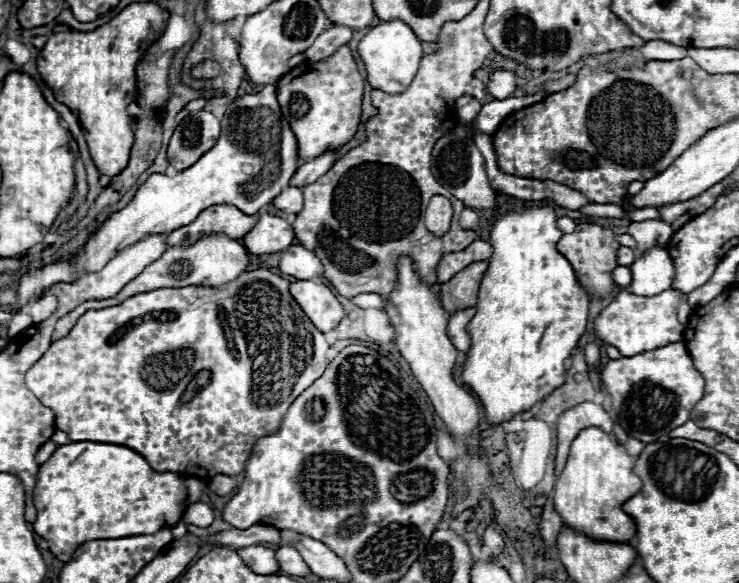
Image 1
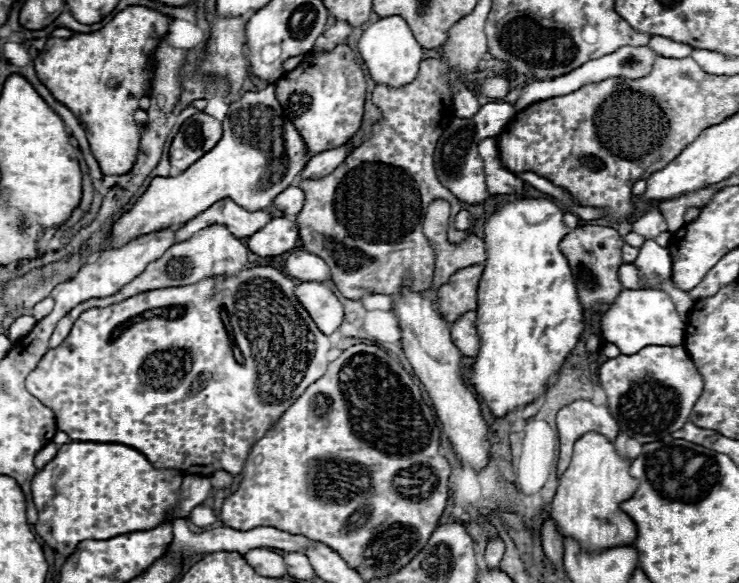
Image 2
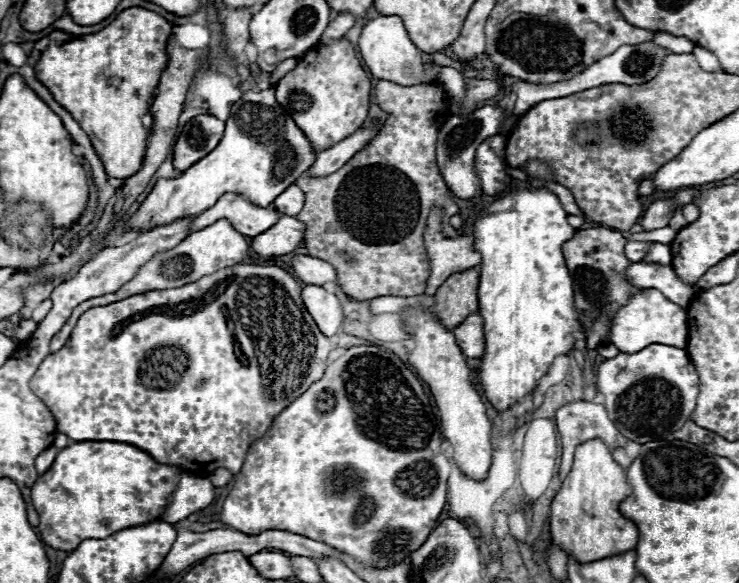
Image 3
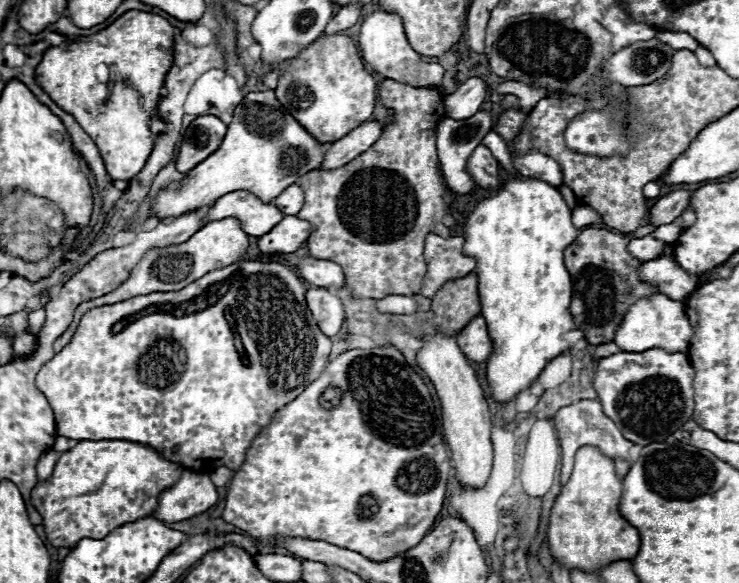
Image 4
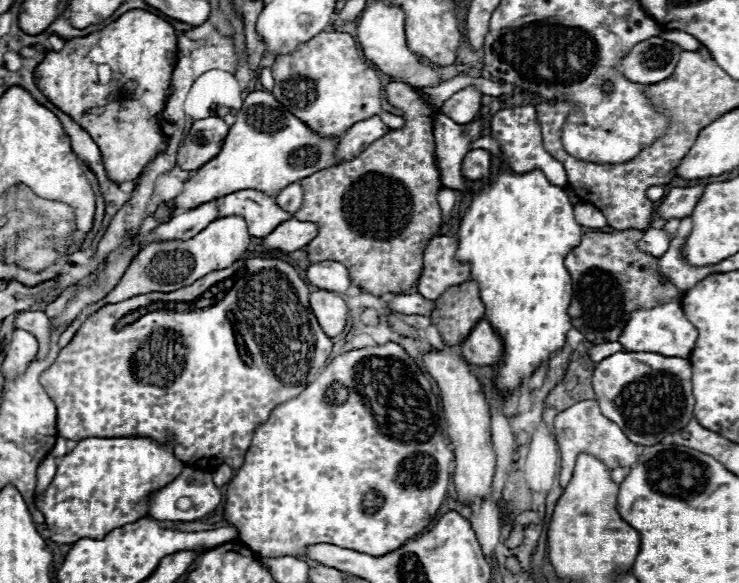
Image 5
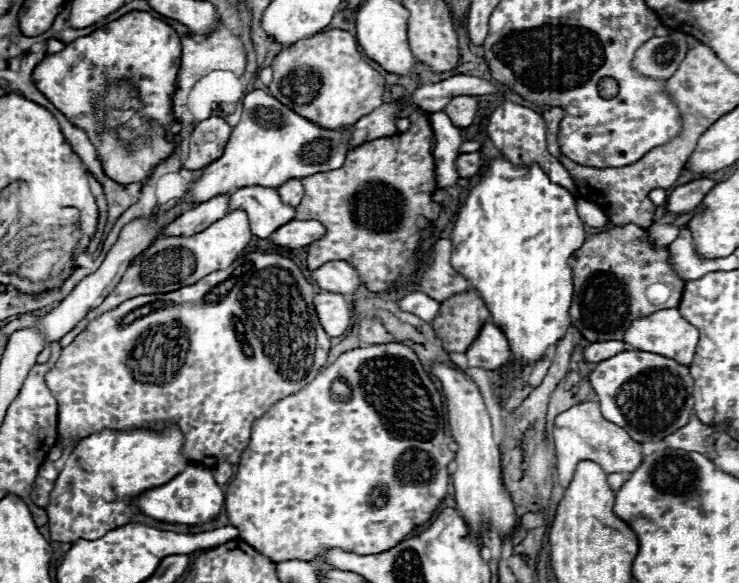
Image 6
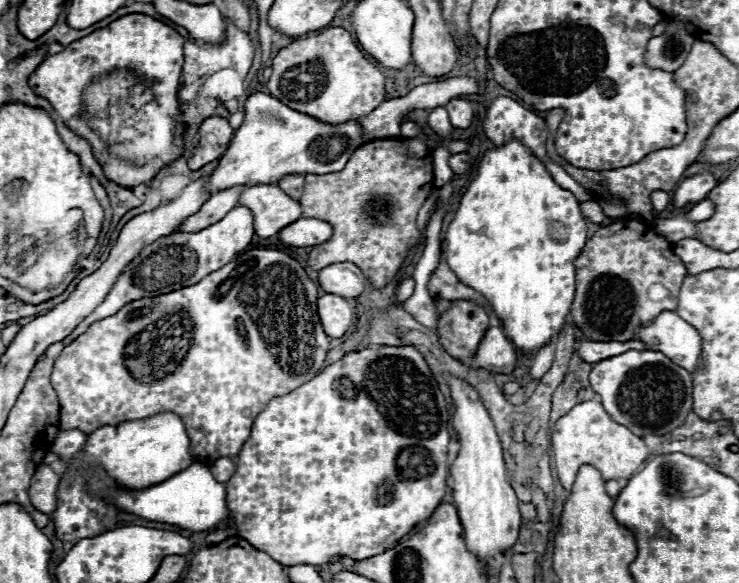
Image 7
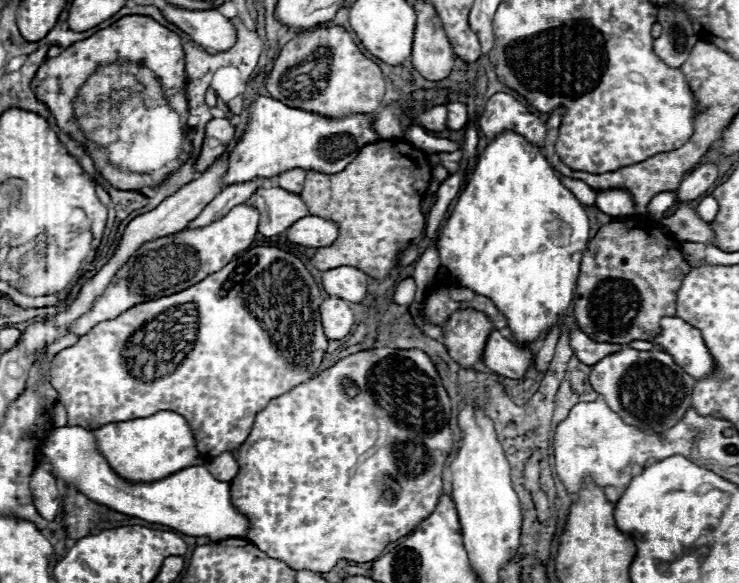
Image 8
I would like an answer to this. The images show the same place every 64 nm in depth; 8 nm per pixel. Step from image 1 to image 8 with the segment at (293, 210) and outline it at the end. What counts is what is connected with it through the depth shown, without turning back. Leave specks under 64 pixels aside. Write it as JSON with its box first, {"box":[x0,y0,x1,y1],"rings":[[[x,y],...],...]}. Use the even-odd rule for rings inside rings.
{"box":[278,168,306,194],"rings":[[[302,168],[288,170],[288,172],[278,176],[278,186],[288,190],[288,192],[300,194],[302,192],[302,184],[304,184],[304,176],[306,176],[306,170],[302,170]]]}

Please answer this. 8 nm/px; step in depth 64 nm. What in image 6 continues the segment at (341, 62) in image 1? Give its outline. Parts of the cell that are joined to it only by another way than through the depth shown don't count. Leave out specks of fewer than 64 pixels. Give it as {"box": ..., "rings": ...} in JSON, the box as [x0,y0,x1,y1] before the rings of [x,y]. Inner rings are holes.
{"box":[268,30,384,128],"rings":[[[328,30],[320,32],[312,38],[300,40],[292,44],[290,48],[282,50],[274,62],[274,80],[268,86],[270,94],[276,96],[284,106],[292,108],[296,114],[304,116],[306,120],[312,120],[312,124],[320,124],[320,128],[348,128],[356,124],[362,116],[368,116],[368,112],[374,112],[382,106],[382,94],[384,94],[384,76],[374,70],[358,52],[356,38],[350,32],[344,30]]]}

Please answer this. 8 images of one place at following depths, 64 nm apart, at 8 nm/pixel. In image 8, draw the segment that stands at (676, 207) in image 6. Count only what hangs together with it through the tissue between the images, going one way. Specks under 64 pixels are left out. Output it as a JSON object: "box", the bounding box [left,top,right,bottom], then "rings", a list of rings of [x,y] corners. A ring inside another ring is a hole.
{"box":[676,164,718,202],"rings":[[[704,164],[692,170],[690,174],[686,174],[686,178],[680,182],[680,188],[676,190],[678,202],[690,202],[702,198],[702,194],[706,194],[714,186],[716,178],[718,178],[716,164]]]}

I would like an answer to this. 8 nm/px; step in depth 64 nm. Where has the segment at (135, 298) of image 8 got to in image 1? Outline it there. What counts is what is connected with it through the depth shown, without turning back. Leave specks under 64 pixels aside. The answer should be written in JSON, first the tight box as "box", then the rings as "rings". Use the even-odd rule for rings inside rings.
{"box":[52,234,250,340],"rings":[[[210,234],[210,236],[202,236],[196,244],[186,246],[186,248],[168,248],[162,258],[154,260],[150,266],[144,268],[144,272],[140,276],[136,276],[134,280],[130,280],[114,298],[106,298],[106,300],[90,300],[80,304],[76,310],[72,310],[68,316],[60,318],[56,324],[56,330],[52,334],[52,340],[58,340],[62,336],[66,336],[72,326],[76,324],[76,320],[88,312],[88,310],[96,310],[96,308],[110,308],[112,304],[122,304],[128,296],[136,296],[140,292],[152,292],[156,288],[184,288],[184,284],[208,284],[212,288],[216,288],[216,284],[226,284],[228,280],[236,280],[236,276],[240,276],[242,272],[246,272],[250,260],[248,260],[248,250],[244,248],[244,244],[240,244],[238,240],[230,240],[224,234]]]}

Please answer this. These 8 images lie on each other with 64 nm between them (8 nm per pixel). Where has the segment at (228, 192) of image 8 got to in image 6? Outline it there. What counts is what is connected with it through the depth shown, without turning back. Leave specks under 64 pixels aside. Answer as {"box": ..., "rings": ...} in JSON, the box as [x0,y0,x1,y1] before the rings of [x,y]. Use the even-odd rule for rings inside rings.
{"box":[160,194,230,236],"rings":[[[222,194],[216,198],[210,198],[208,202],[198,204],[192,210],[186,210],[168,226],[164,226],[160,236],[192,236],[196,232],[202,232],[204,228],[208,228],[208,224],[220,220],[220,216],[226,216],[228,198],[230,194]]]}

